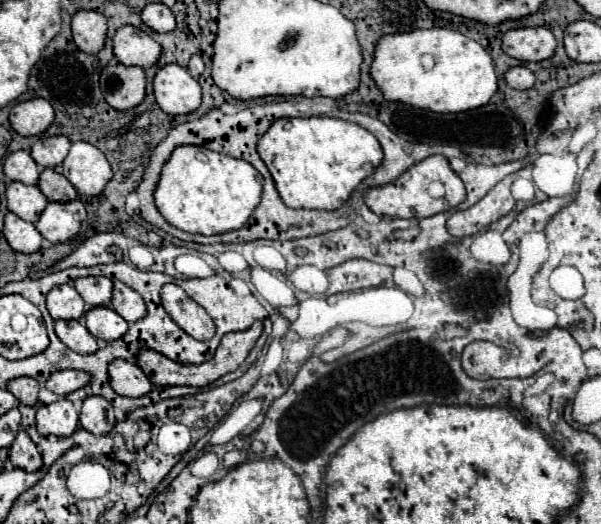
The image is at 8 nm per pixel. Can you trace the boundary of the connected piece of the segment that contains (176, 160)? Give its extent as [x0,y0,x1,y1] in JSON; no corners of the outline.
[154,145,262,235]

